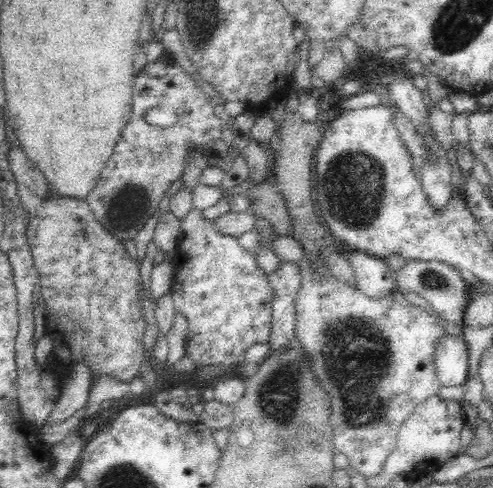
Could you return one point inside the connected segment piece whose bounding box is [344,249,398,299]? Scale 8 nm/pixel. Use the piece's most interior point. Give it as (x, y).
(373, 277)

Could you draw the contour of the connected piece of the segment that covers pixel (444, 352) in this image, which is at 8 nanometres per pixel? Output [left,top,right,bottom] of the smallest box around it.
[435,336,469,386]

